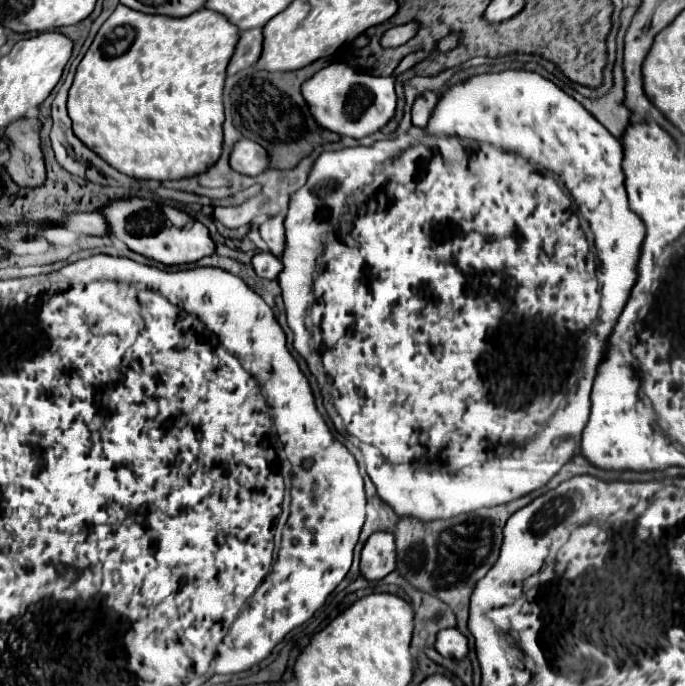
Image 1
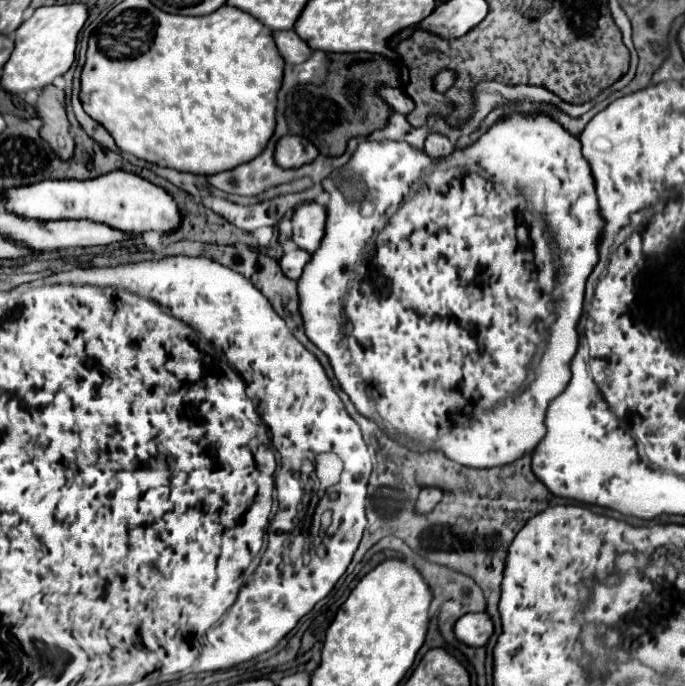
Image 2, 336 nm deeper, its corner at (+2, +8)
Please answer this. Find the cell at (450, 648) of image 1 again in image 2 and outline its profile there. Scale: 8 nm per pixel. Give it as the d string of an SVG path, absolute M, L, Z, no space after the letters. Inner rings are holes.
M489 612L467 614L455 624L457 638L469 646L485 646L493 636L493 630L495 626Z

